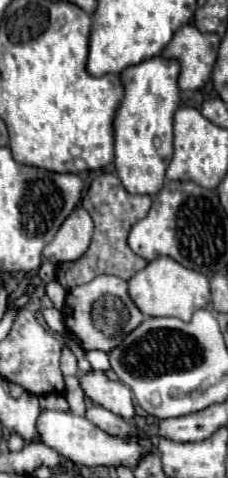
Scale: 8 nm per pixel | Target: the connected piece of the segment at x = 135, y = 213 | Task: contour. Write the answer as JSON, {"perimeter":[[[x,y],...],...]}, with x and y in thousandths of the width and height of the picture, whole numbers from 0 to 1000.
{"perimeter":[[[443,364],[425,368],[373,414],[364,414],[364,435],[399,448],[408,464],[417,464],[417,490],[408,490],[408,502],[399,502],[399,515],[390,523],[329,548],[285,548],[285,552],[259,552],[250,561],[250,590],[303,607],[320,598],[355,598],[355,594],[382,594],[399,590],[408,582],[443,577],[443,573],[496,573],[496,577],[522,577],[539,586],[566,586],[583,573],[601,573],[610,565],[627,565],[645,556],[645,544],[601,536],[566,510],[557,510],[557,490],[575,481],[575,473],[618,460],[654,435],[662,435],[662,410],[583,410],[566,406],[531,377],[504,368],[504,364]]]}

